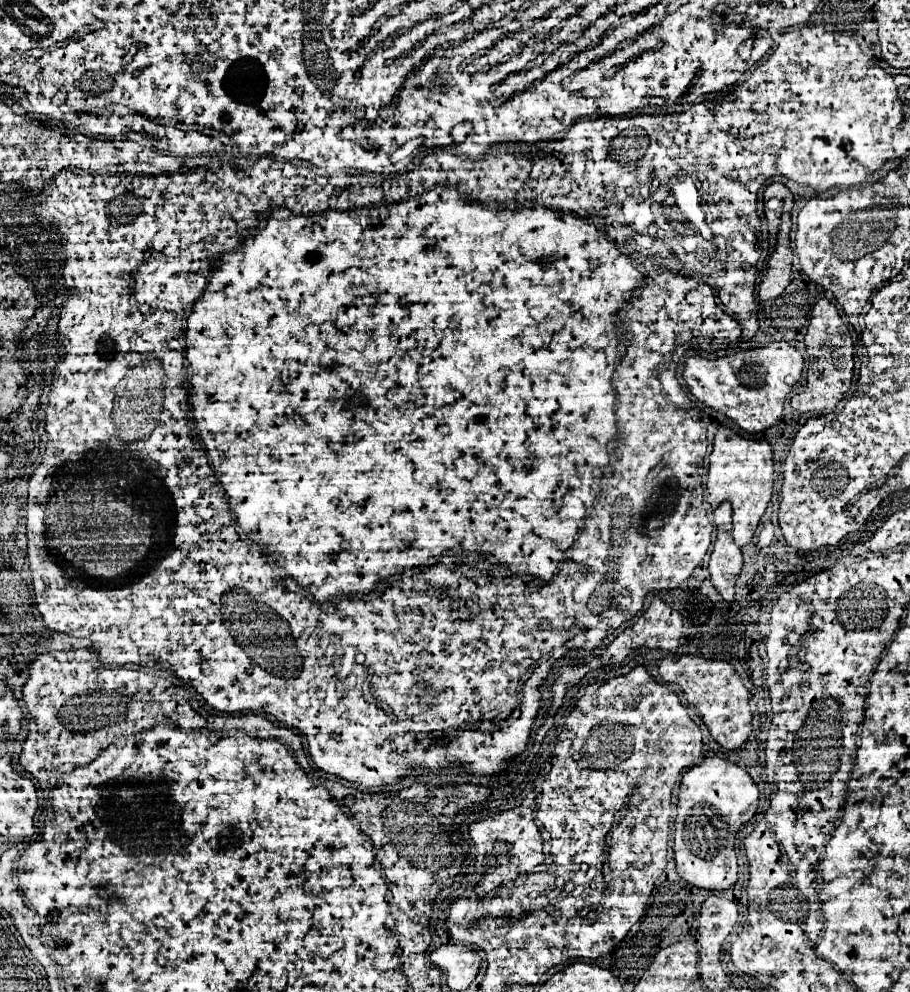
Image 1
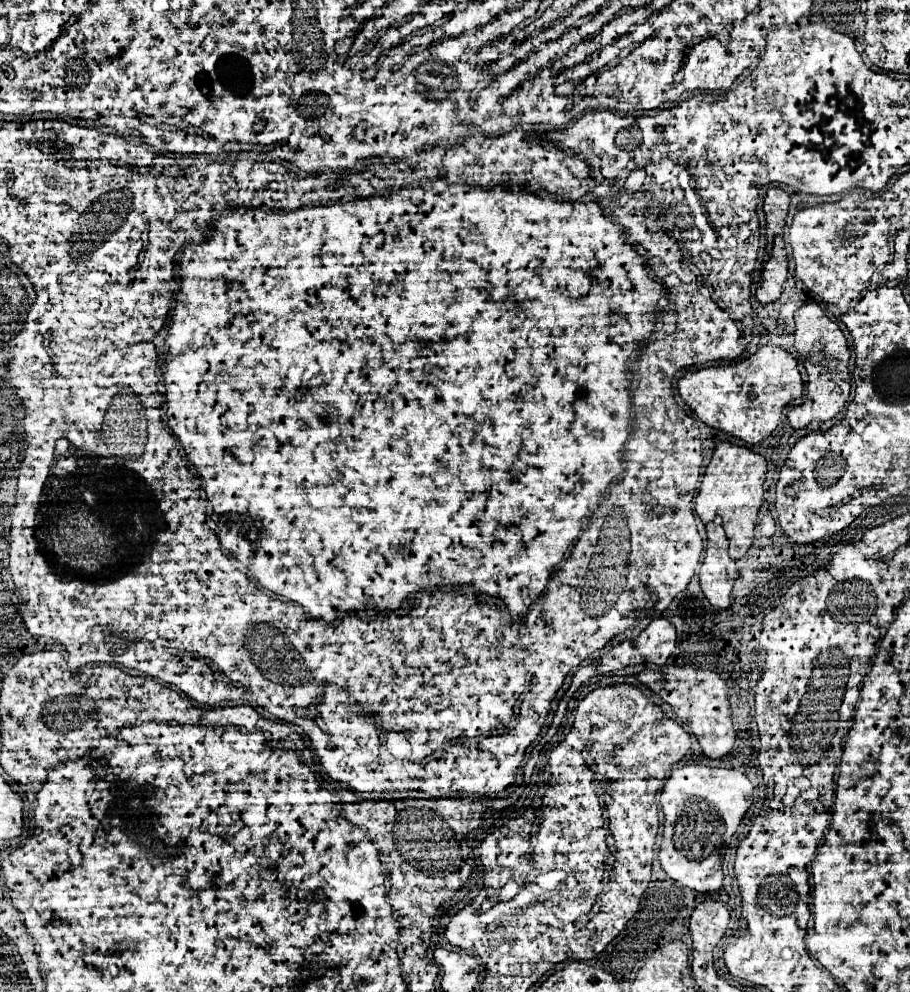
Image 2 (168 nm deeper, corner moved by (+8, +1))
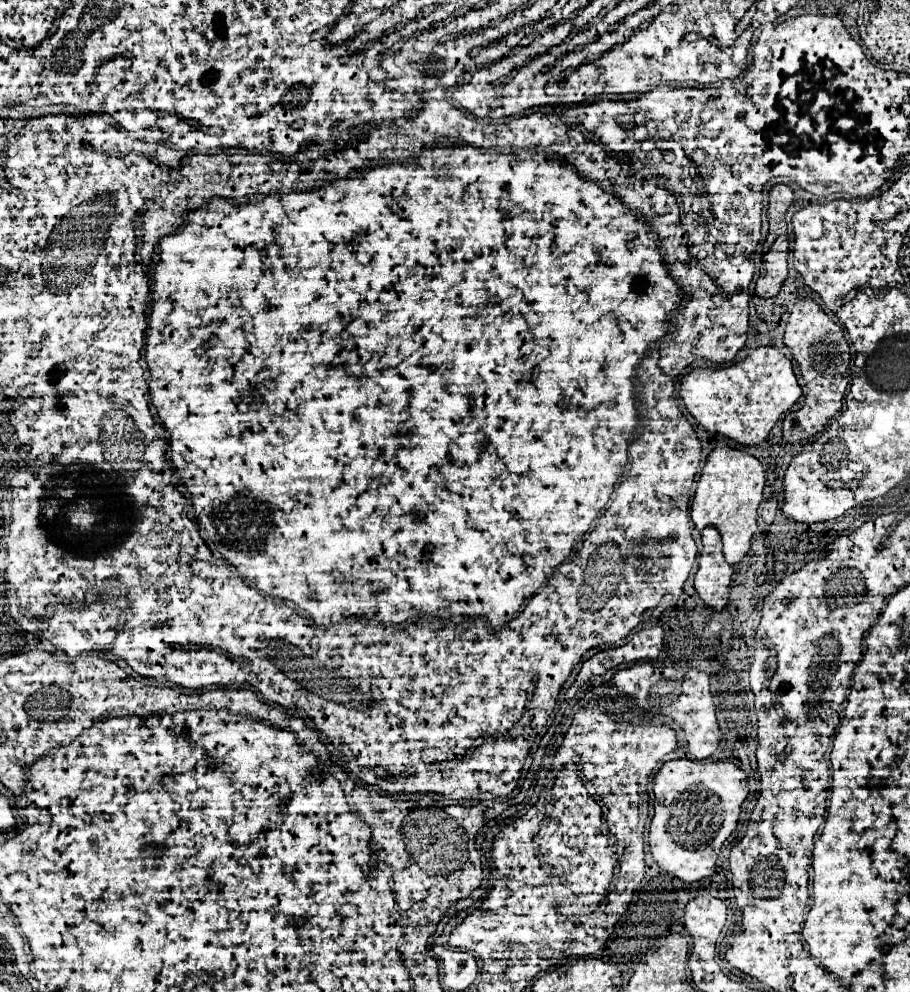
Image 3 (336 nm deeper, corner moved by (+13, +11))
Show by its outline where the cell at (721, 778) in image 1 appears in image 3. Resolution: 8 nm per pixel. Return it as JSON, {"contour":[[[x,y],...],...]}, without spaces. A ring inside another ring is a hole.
{"contour":[[[687,758],[669,760],[661,766],[661,770],[653,780],[653,794],[655,794],[653,802],[655,816],[651,820],[649,846],[655,862],[665,872],[677,876],[683,882],[697,882],[709,878],[715,872],[719,848],[735,830],[741,814],[741,804],[749,794],[747,774],[733,762],[709,762],[709,760],[687,760]]]}

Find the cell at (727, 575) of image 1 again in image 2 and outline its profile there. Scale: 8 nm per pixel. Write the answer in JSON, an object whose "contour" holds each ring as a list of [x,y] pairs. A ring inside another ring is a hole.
{"contour":[[[708,524],[708,544],[706,556],[700,568],[700,588],[708,602],[716,610],[726,610],[730,606],[730,592],[734,580],[738,578],[736,564],[728,556],[728,538],[722,524]]]}

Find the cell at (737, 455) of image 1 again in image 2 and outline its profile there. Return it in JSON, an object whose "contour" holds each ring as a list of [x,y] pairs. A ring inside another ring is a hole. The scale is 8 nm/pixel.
{"contour":[[[720,442],[714,450],[714,456],[706,468],[700,492],[694,502],[694,512],[700,516],[704,524],[720,516],[724,520],[724,530],[730,540],[730,558],[740,560],[754,540],[754,526],[758,518],[758,510],[762,506],[764,494],[764,476],[766,476],[766,460],[742,446],[734,446],[730,442]]]}

